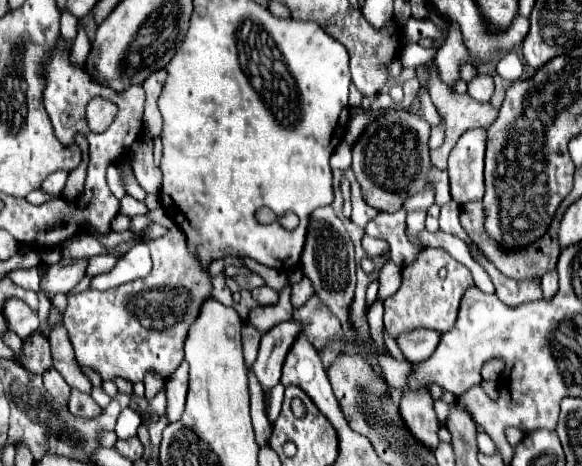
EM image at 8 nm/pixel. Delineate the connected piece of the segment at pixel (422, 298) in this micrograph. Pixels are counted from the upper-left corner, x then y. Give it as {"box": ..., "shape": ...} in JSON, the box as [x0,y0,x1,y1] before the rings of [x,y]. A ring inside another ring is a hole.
{"box":[384,248,474,338],"shape":[[[424,248],[416,262],[402,268],[402,286],[398,292],[384,300],[384,318],[388,324],[388,334],[396,338],[402,332],[412,332],[416,328],[452,328],[458,318],[460,300],[466,288],[472,288],[474,280],[470,270],[456,262],[444,248]],[[440,268],[448,268],[448,276],[442,280],[438,276]]]}

